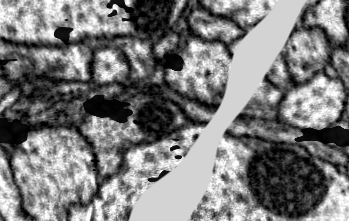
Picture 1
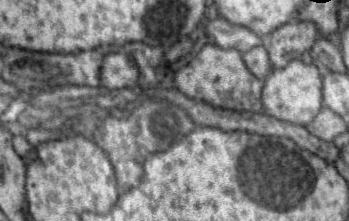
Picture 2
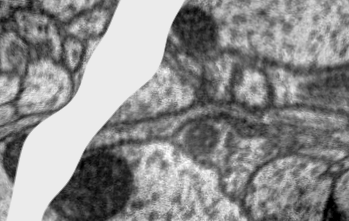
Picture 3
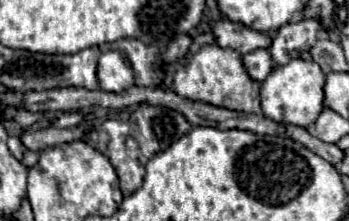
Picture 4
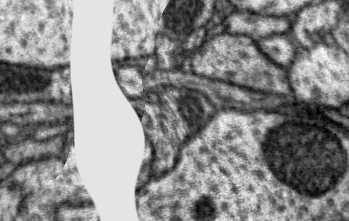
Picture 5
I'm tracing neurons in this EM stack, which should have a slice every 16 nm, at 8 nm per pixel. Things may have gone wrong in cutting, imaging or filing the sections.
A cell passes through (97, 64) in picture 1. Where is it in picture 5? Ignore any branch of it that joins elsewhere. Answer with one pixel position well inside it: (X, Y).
(133, 82)

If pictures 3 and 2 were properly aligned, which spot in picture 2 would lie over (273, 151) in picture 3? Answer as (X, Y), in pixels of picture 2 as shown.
(97, 135)

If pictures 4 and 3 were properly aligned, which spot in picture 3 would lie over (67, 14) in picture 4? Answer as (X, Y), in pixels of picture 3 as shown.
(308, 25)

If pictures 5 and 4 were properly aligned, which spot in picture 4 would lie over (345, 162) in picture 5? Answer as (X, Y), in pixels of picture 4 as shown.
(312, 178)

